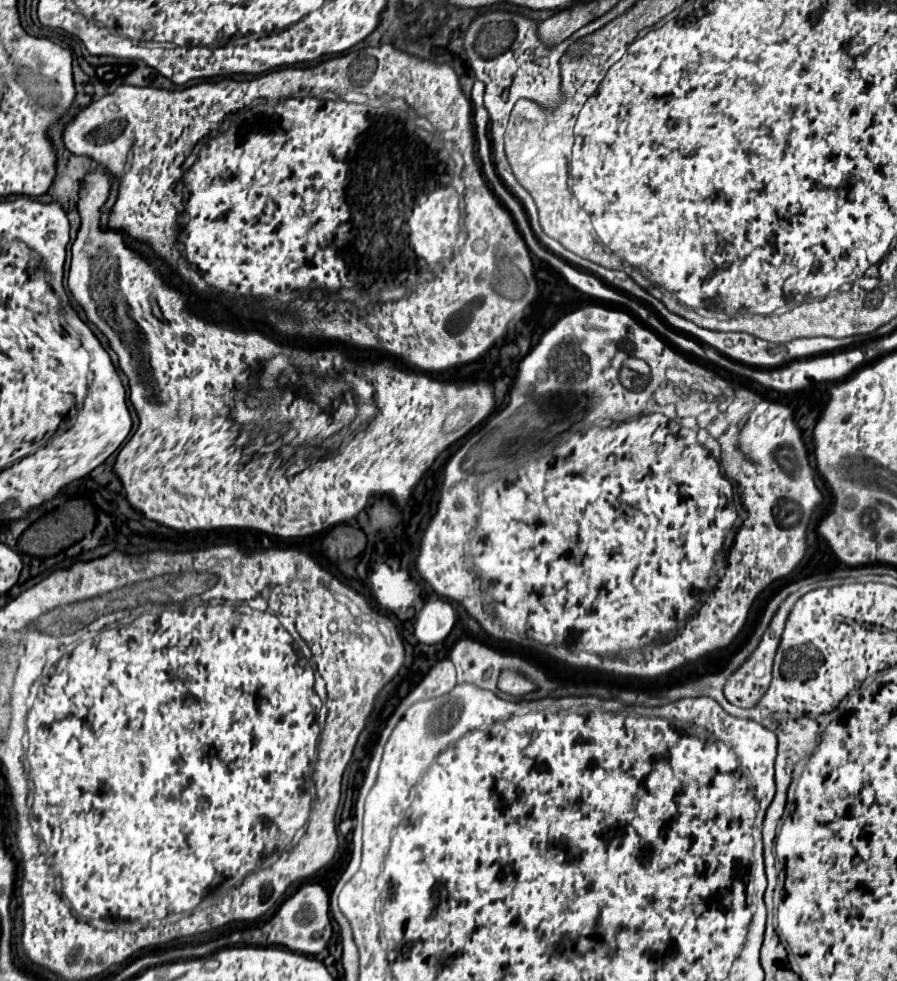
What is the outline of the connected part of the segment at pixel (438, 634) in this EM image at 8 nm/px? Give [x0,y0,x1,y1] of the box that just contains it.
[414,598,457,645]

